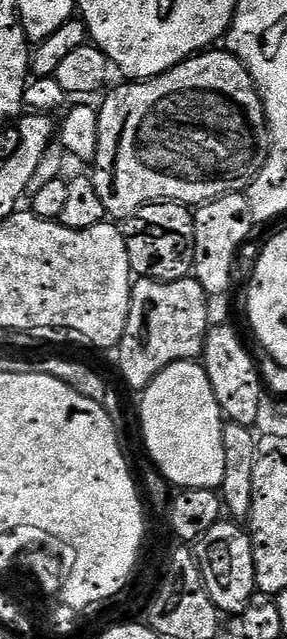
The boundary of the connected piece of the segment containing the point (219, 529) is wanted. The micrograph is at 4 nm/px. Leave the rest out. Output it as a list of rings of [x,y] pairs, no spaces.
[[[221,519],[206,535],[202,535],[194,549],[200,560],[200,570],[210,599],[224,615],[235,615],[253,604],[252,593],[257,592],[254,579],[254,551],[251,536],[243,524],[232,519]]]

